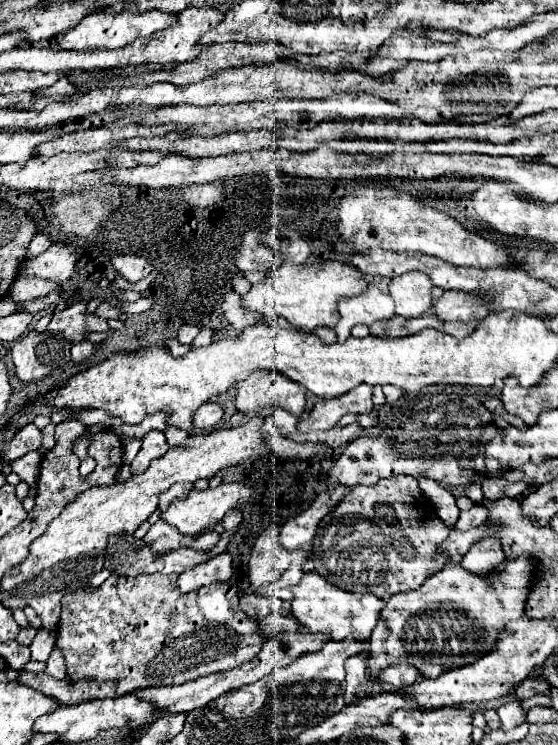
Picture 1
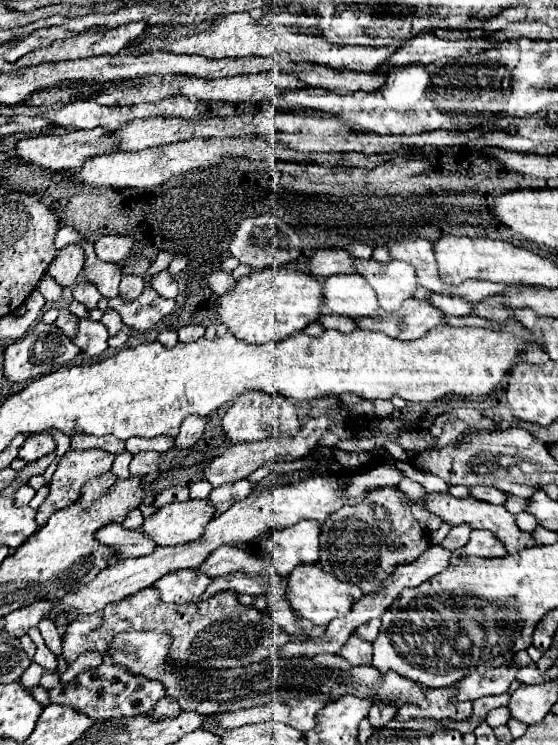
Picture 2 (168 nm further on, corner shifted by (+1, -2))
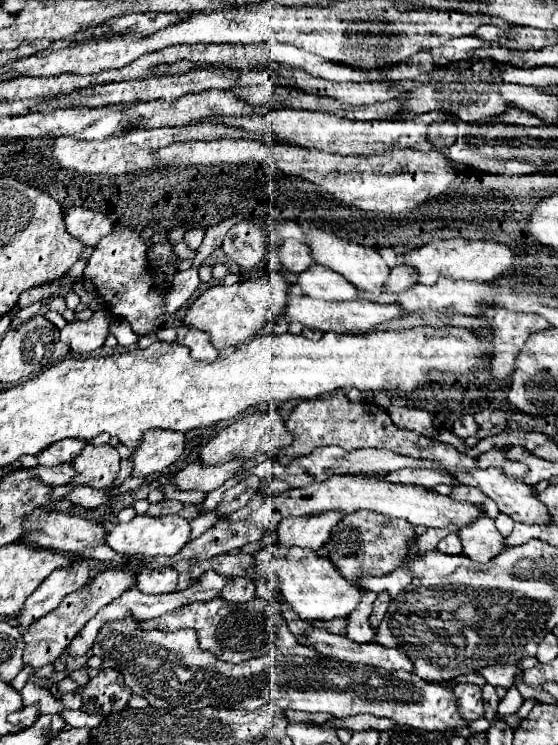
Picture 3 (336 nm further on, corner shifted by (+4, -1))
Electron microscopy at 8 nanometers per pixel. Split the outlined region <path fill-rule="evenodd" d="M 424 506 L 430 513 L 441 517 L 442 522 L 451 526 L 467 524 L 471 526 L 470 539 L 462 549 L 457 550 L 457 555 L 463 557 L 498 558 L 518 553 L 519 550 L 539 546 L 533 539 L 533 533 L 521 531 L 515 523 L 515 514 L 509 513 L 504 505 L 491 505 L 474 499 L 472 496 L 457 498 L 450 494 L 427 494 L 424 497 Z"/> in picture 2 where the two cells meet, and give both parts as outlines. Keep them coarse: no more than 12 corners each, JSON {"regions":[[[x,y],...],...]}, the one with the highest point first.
{"regions":[[[427,494],[424,506],[451,526],[486,530],[508,555],[539,546],[515,514],[472,496]],[[472,530],[463,557],[498,558],[507,554],[501,540],[486,530]]]}

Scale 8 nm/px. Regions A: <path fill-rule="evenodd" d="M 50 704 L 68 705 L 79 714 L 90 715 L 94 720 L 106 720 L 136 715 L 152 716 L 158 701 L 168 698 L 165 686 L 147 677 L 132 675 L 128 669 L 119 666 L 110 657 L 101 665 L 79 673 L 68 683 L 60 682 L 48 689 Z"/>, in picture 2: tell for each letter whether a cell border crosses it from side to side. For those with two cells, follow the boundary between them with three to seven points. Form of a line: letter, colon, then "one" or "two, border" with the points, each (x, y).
A: one

